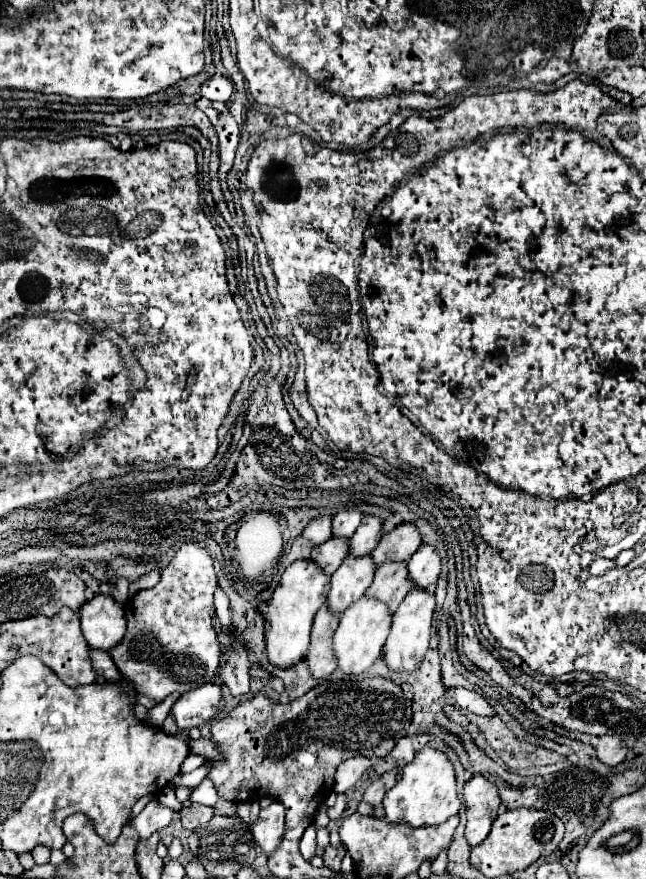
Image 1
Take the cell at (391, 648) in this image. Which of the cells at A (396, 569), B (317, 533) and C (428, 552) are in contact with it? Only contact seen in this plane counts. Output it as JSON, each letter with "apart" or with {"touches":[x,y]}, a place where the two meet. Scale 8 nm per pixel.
{"A":{"touches":[402,600]},"B":"apart","C":{"touches":[424,589]}}

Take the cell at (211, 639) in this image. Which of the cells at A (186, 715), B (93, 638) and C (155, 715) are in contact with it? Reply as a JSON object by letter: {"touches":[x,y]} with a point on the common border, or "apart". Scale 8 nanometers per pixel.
{"A":{"touches":[195,688]},"B":{"touches":[124,633]},"C":{"touches":[168,696]}}

